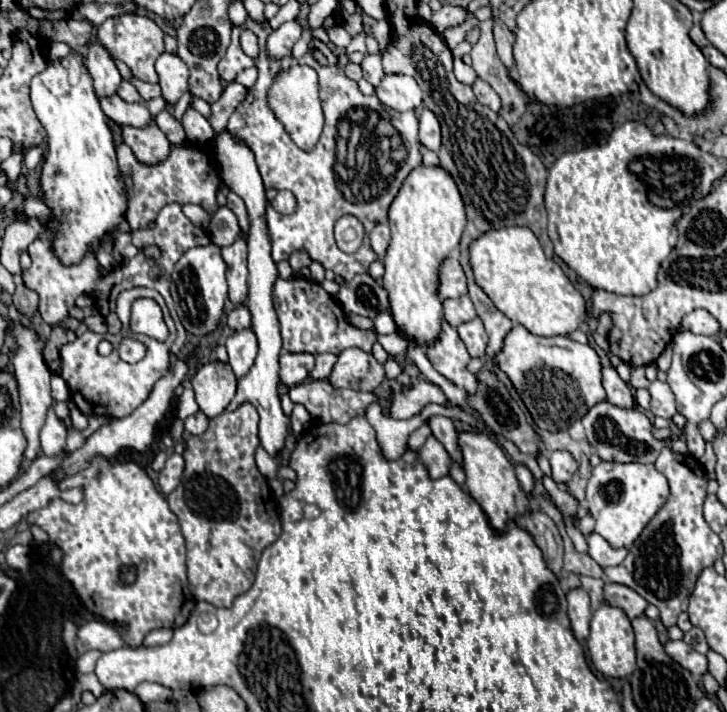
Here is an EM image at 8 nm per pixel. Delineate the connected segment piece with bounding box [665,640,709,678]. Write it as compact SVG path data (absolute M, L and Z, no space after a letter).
M669 640L665 644L665 650L667 654L671 654L671 658L675 658L685 670L689 670L693 676L703 676L709 668L709 662L707 662L707 656L705 654L699 654L697 650L693 650L689 644L685 644L683 640Z

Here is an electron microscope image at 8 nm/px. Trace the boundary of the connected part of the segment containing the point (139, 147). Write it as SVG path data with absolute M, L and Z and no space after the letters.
M151 120L147 126L143 128L135 128L135 126L121 126L123 130L123 140L127 146L131 146L131 150L135 152L135 156L145 162L145 164L155 164L161 162L163 158L167 158L169 154L169 140L163 136L163 132L157 128L155 120Z

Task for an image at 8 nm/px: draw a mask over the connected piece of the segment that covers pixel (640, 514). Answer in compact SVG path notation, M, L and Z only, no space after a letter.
M601 462L593 468L587 484L587 508L595 518L595 532L613 548L629 548L669 496L667 478L653 464Z

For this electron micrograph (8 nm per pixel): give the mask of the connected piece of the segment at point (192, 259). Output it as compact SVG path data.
M213 242L207 246L195 246L187 250L175 264L171 274L171 296L175 300L179 320L189 334L201 338L217 328L227 298L225 272L227 272L227 264L221 256L221 248Z

